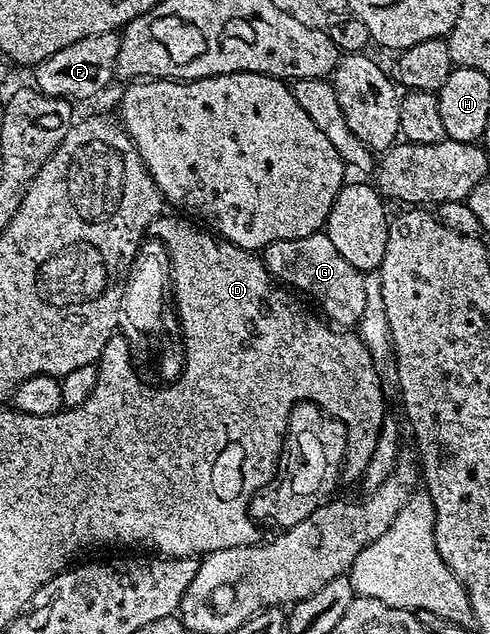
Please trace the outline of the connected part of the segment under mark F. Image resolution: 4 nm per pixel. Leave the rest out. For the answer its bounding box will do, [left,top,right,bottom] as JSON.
[35,31,120,98]

